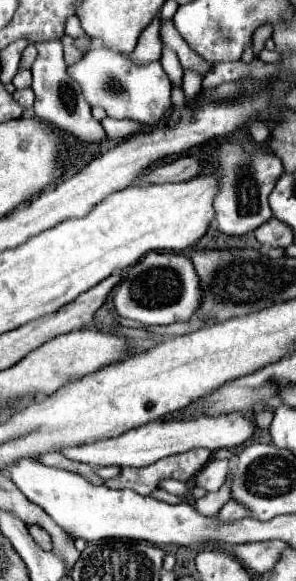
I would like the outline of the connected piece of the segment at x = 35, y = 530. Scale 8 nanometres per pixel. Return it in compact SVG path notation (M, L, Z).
M27 526L29 534L33 536L33 540L43 548L43 550L51 550L51 536L41 528L41 526Z

